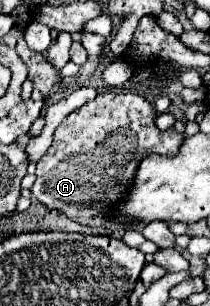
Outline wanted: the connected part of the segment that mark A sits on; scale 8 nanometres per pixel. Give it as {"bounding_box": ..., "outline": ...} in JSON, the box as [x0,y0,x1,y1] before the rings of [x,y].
{"bounding_box":[30,91,185,231],"outline":[[[105,91],[105,93],[99,93],[97,99],[85,103],[83,107],[69,113],[63,119],[63,123],[55,129],[53,145],[49,147],[47,155],[37,163],[36,180],[30,190],[33,196],[39,199],[45,207],[63,213],[65,217],[69,217],[71,221],[75,221],[79,225],[105,227],[111,231],[137,229],[139,227],[137,221],[133,221],[133,223],[131,221],[115,221],[115,219],[111,221],[109,207],[117,205],[117,201],[121,201],[125,197],[125,193],[129,191],[129,187],[133,183],[133,177],[135,177],[139,163],[147,155],[151,155],[151,153],[177,155],[183,141],[185,141],[185,135],[177,133],[175,129],[159,131],[155,127],[155,109],[141,95]]]}

